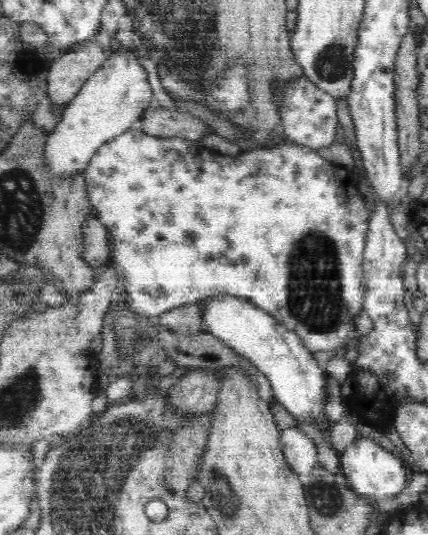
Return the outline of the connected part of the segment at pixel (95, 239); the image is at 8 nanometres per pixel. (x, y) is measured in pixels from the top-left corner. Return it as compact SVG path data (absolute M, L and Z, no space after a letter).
M88 217L81 226L84 260L95 270L105 267L111 258L109 232L97 217Z

